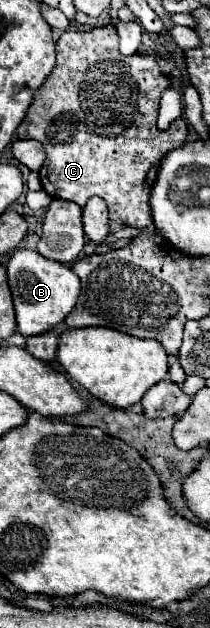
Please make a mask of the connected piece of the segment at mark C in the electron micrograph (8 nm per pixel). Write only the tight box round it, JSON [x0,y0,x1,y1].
[17,23,187,229]

